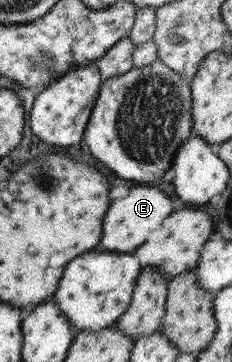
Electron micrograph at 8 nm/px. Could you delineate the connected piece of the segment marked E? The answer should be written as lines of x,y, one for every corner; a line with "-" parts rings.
138,184
128,194
110,204
102,222
102,238
98,248
115,253
132,253
137,250
148,235
162,226
163,220
173,211
172,200
153,184

